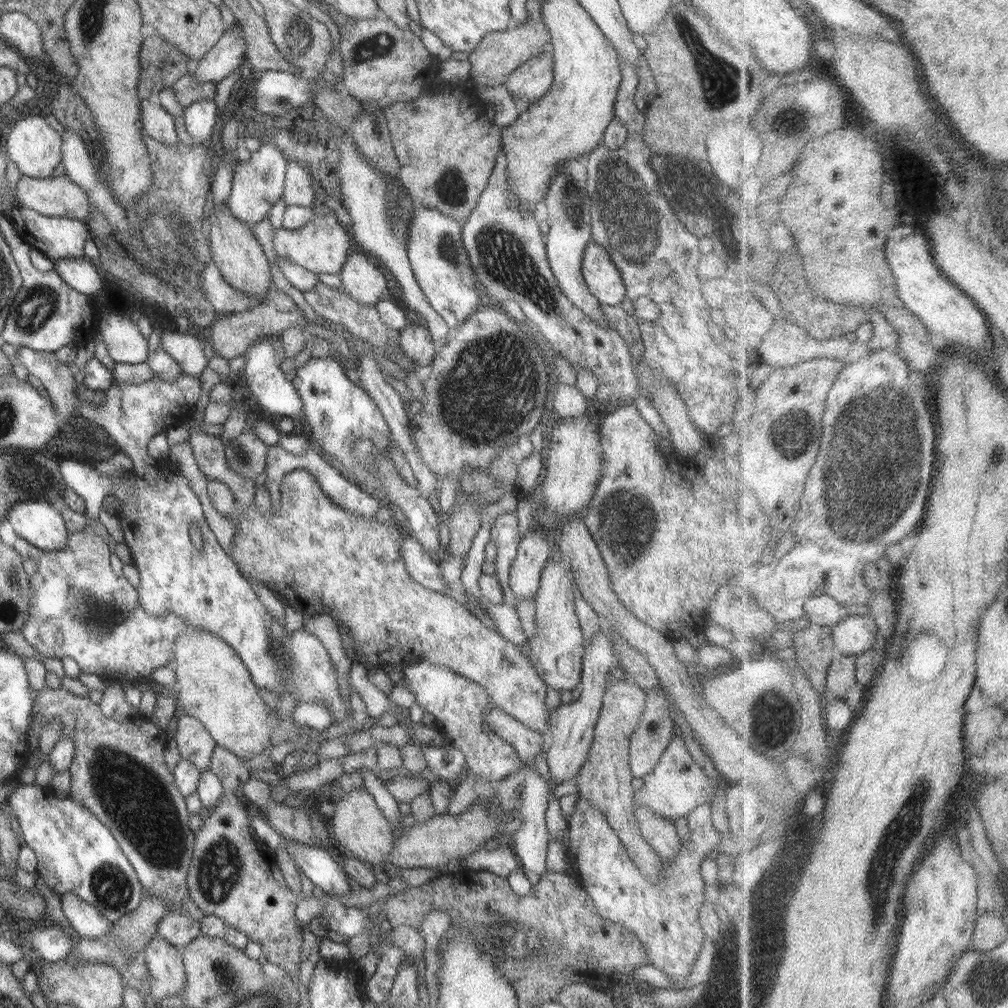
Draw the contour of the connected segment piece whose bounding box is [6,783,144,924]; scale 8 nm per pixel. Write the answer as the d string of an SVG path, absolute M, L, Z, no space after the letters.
M19 783L6 801L20 825L25 844L36 853L36 872L48 888L59 895L76 894L97 907L112 924L140 905L144 890L134 867L112 831L80 801L72 797L50 798L44 787L25 783Z

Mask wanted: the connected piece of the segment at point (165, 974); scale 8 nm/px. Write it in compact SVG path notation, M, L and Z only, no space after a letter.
M158 935L143 949L141 959L149 971L149 1003L154 1006L161 999L178 996L185 990L187 975L182 962L182 949Z

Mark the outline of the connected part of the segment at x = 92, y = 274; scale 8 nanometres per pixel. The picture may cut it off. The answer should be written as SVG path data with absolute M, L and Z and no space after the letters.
M83 257L62 258L53 261L53 268L62 280L74 290L93 297L102 290L102 276L89 260Z

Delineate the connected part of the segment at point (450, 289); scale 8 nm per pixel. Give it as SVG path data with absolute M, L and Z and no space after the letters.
M418 206L412 210L408 224L409 238L406 251L418 285L433 309L447 322L450 330L457 329L485 303L481 285L474 279L468 251L462 241L463 222L442 214L438 210Z

